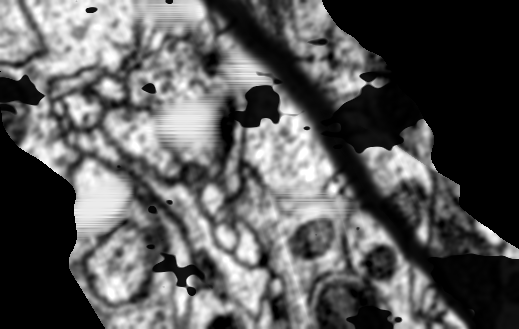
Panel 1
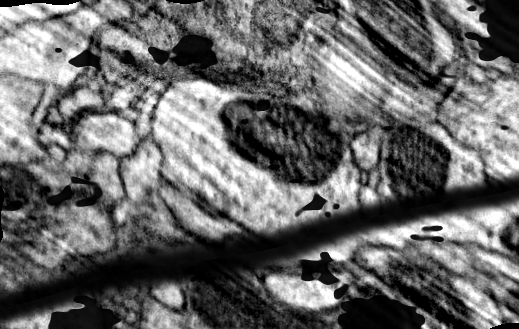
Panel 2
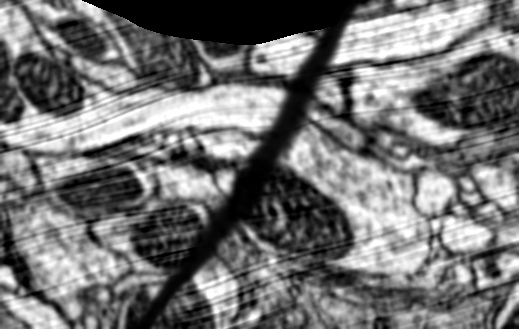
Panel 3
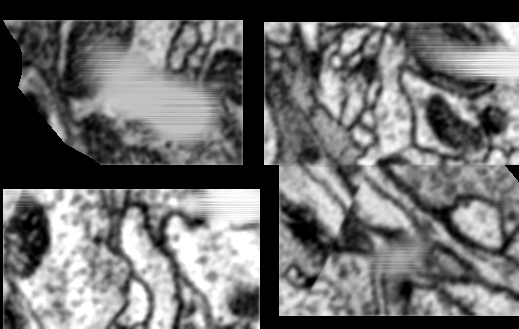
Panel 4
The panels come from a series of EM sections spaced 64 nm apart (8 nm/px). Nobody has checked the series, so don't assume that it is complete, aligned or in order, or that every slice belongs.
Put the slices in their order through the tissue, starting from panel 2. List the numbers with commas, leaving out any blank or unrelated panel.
2, 3, 4, 1

